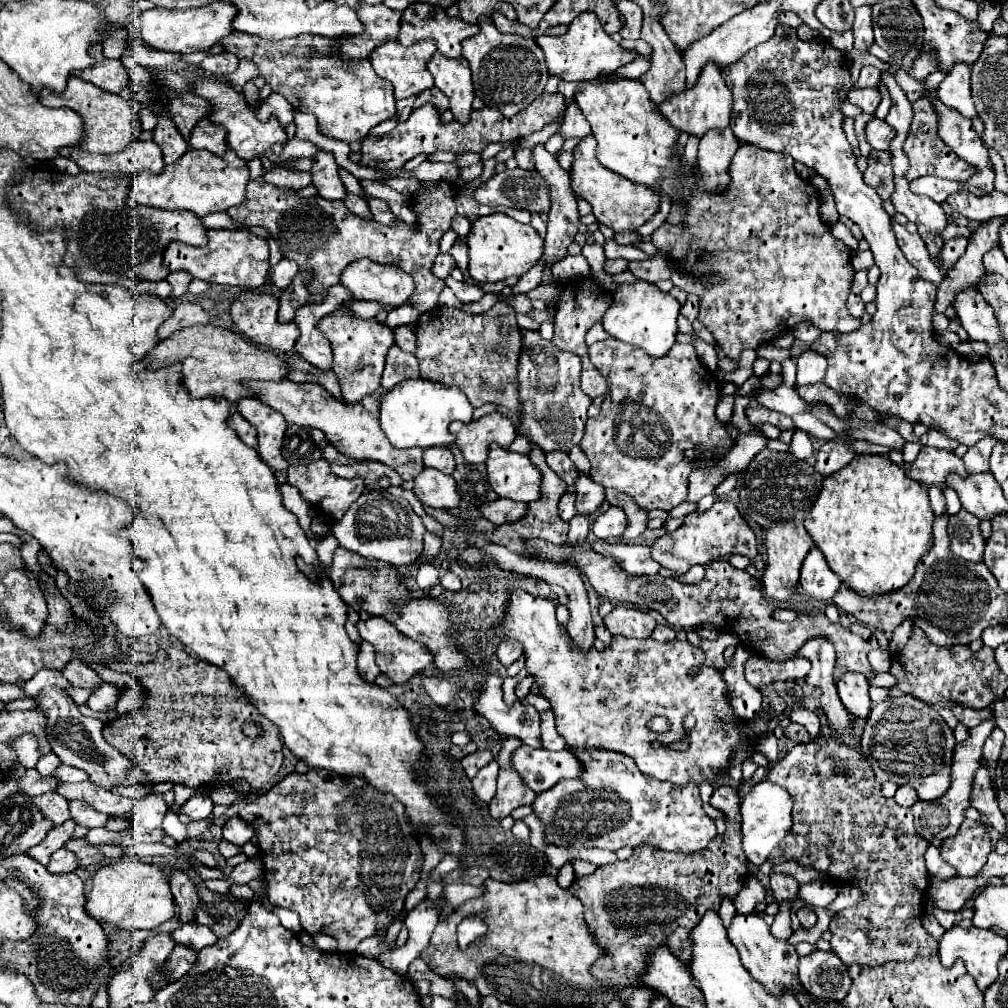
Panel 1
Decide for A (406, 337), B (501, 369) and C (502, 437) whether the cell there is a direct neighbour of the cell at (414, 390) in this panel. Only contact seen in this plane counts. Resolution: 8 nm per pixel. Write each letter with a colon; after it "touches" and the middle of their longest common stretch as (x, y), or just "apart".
A: apart
B: touches (450, 386)
C: touches (459, 421)

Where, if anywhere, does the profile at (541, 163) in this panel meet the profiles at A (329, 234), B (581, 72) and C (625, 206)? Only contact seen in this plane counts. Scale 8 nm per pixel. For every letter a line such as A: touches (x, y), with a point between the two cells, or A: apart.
A: apart
B: apart
C: touches (569, 181)

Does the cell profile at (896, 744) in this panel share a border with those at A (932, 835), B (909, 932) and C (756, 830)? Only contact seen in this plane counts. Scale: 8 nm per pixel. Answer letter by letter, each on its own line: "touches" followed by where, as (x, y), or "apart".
A: touches (949, 780)
B: touches (870, 766)
C: apart

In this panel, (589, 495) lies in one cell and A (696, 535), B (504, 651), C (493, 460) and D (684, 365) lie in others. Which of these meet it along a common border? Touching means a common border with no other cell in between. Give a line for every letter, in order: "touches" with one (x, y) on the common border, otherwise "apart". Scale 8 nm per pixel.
A: apart
B: apart
C: apart
D: touches (596, 482)

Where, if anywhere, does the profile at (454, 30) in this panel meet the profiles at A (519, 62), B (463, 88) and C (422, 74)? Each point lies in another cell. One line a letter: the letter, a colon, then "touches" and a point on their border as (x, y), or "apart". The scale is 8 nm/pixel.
A: touches (468, 38)
B: touches (446, 55)
C: touches (417, 42)

